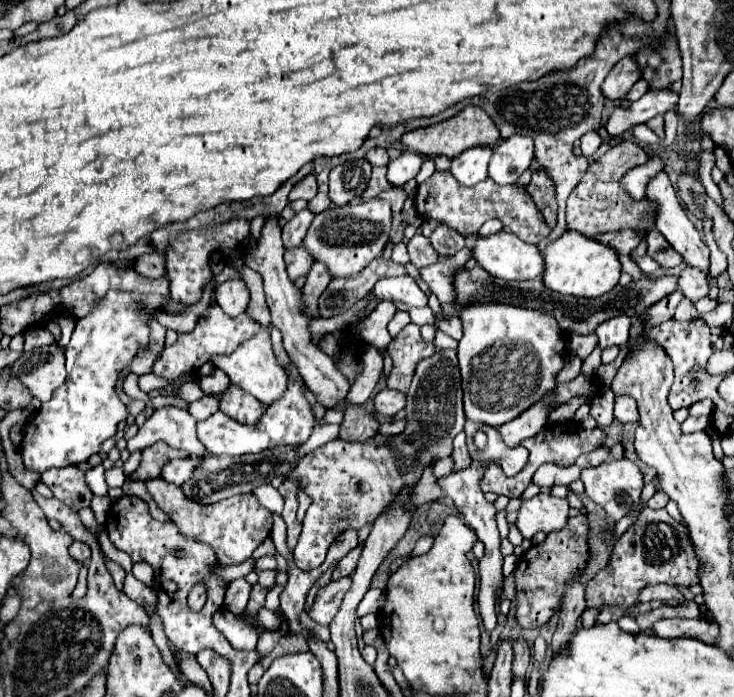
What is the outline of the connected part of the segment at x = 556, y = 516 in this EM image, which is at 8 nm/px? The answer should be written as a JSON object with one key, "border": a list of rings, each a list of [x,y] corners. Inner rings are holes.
{"border":[[[538,493],[536,497],[522,503],[518,509],[516,527],[522,531],[524,537],[532,537],[538,531],[552,533],[566,527],[568,521],[568,499],[560,499],[554,495]]]}

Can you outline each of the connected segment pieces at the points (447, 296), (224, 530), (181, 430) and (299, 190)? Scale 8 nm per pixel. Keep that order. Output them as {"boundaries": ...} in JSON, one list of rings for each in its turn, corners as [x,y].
{"boundaries":[[[[466,245],[456,255],[448,257],[448,261],[438,261],[420,271],[422,279],[428,283],[432,293],[440,299],[444,313],[448,313],[448,319],[454,315],[454,305],[452,305],[452,301],[454,301],[454,287],[452,287],[454,271],[456,271],[456,267],[462,267],[470,257],[472,257],[472,251]]],[[[148,479],[144,483],[156,505],[178,525],[182,535],[208,543],[214,549],[220,565],[238,565],[246,561],[272,531],[272,513],[264,509],[252,493],[236,495],[218,501],[216,505],[196,505],[196,501],[188,501],[188,497],[184,497],[180,487],[168,481]]],[[[164,407],[160,411],[154,411],[154,415],[140,427],[138,435],[128,439],[128,453],[134,453],[138,449],[146,449],[146,447],[150,447],[156,441],[166,441],[174,449],[182,447],[182,451],[190,453],[192,457],[204,457],[208,453],[206,447],[196,437],[196,419],[187,410],[179,407]]],[[[310,173],[298,185],[294,185],[294,189],[290,191],[290,201],[296,201],[296,199],[310,201],[316,195],[316,189],[318,189],[316,187],[316,177]]]]}

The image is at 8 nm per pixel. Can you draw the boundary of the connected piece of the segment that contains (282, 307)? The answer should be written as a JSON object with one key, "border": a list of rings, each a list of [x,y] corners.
{"border":[[[276,215],[266,217],[266,223],[264,223],[260,239],[258,239],[258,245],[252,251],[252,255],[248,257],[248,265],[254,271],[258,271],[264,279],[264,291],[266,291],[266,301],[268,301],[268,307],[270,307],[270,313],[272,313],[272,325],[282,331],[286,353],[298,365],[300,375],[304,377],[306,385],[316,395],[316,399],[324,407],[332,409],[332,407],[340,405],[346,399],[346,393],[348,393],[350,385],[348,385],[348,381],[344,381],[344,377],[340,377],[340,373],[336,373],[336,367],[332,365],[332,357],[328,357],[316,345],[312,345],[312,339],[310,339],[310,333],[308,333],[308,319],[302,317],[302,313],[300,313],[300,289],[296,289],[294,283],[288,279],[282,253],[284,253],[284,245],[282,245],[282,237],[280,237],[278,217]]]}

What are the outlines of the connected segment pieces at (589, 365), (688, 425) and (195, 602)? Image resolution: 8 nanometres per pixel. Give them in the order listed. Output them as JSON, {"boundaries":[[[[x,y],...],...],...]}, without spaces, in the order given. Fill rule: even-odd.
{"boundaries":[[[[596,345],[592,353],[583,361],[581,366],[581,373],[587,377],[592,377],[596,374],[597,369],[602,364],[601,362],[602,350],[599,345]]],[[[688,417],[682,423],[682,433],[694,433],[694,431],[704,431],[710,427],[710,417]]],[[[197,583],[188,595],[188,605],[194,612],[200,611],[206,601],[206,589],[202,583]]]]}

